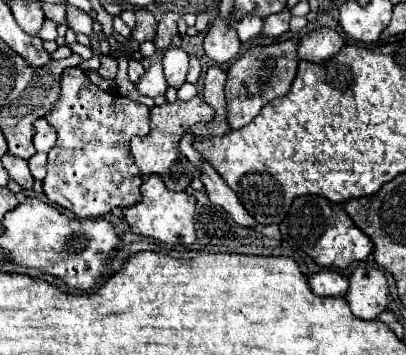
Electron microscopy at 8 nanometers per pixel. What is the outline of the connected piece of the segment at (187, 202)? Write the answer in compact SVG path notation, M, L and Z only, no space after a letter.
M152 174L142 184L142 200L130 208L124 208L126 222L130 224L134 234L156 238L170 246L190 246L196 240L196 228L194 228L194 206L196 198L186 192L172 192L164 186L162 178L158 174Z

